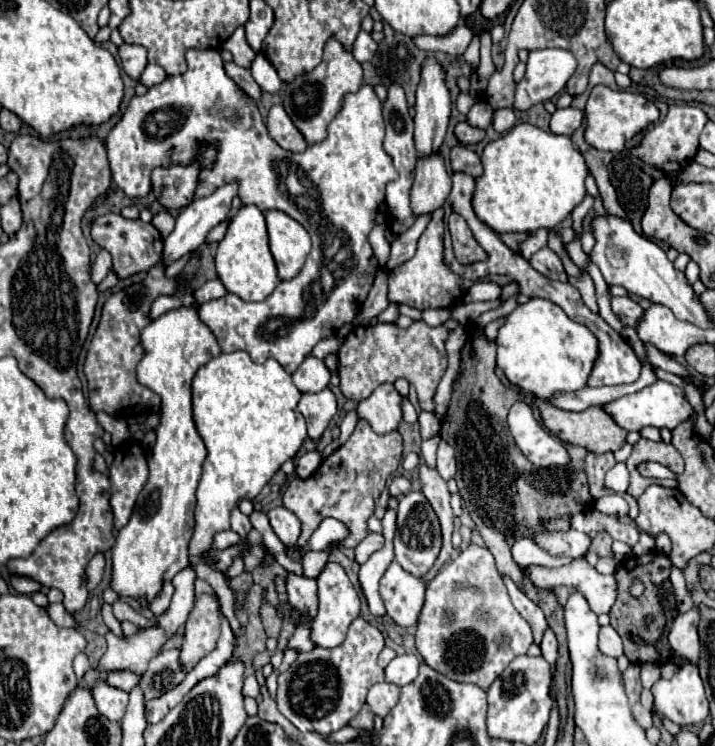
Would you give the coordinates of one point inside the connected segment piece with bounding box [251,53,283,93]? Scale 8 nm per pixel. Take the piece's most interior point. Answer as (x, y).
(266, 77)

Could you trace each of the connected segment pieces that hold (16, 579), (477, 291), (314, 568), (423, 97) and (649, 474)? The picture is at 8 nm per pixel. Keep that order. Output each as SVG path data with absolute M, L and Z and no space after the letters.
M11 575L11 581L9 583L21 595L31 595L31 593L35 593L35 591L41 589L41 585L37 581L33 581L29 577L21 577L21 575Z
M477 281L469 287L469 291L465 293L463 301L465 303L473 303L473 301L495 301L501 295L501 287L497 283L485 283L485 281Z
M329 549L327 551L309 551L309 553L305 553L305 557L301 561L305 577L315 579L321 573L321 569L325 567L327 557L329 557Z
M427 57L421 67L421 81L417 85L417 101L415 101L415 145L419 155L429 155L435 153L447 131L449 123L449 113L451 113L451 99L449 99L449 89L445 85L445 69L435 57Z
M643 462L638 466L639 473L647 478L673 479L676 475L665 466L655 462Z

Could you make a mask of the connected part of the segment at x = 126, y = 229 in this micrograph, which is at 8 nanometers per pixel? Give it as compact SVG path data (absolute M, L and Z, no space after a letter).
M109 213L109 215L99 217L93 223L91 237L93 237L95 243L99 243L103 249L107 249L111 253L113 271L117 273L119 279L125 279L125 277L129 277L133 273L139 273L139 271L149 271L153 265L157 265L161 261L163 237L153 227L153 223L143 223L141 219L131 221L131 219L125 219L121 215Z

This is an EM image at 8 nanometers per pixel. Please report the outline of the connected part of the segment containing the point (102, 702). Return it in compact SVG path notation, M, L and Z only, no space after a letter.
M101 681L93 689L93 699L95 699L101 715L105 715L109 721L121 721L121 717L125 715L129 695L121 689L109 687L105 681Z

